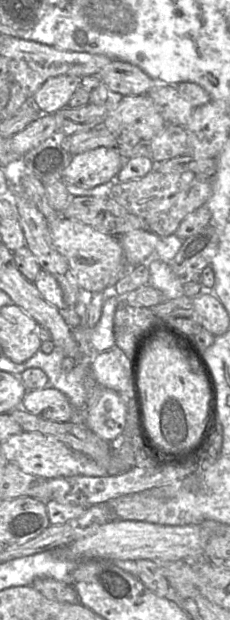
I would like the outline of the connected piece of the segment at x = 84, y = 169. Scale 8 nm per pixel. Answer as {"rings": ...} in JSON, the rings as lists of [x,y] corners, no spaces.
{"rings":[[[98,147],[73,155],[64,171],[65,184],[92,188],[115,181],[124,159],[116,148]]]}

